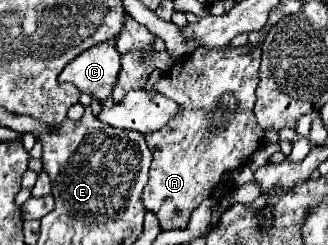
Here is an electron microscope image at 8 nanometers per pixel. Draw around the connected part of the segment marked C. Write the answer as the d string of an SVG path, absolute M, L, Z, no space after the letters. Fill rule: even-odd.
M106 40L82 52L64 68L64 72L60 72L58 80L70 82L80 92L104 102L112 94L120 70L120 54L114 44L116 40Z

